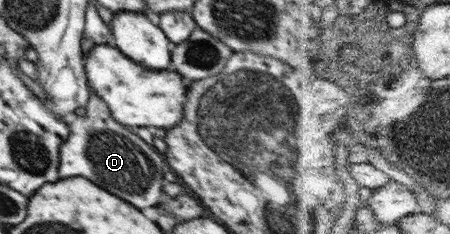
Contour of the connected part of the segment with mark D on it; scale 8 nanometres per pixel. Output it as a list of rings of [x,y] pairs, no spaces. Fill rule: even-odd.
[[[91,93],[86,109],[84,116],[86,120],[74,122],[74,126],[78,128],[82,124],[80,136],[92,136],[92,138],[72,138],[72,124],[68,126],[70,128],[68,139],[59,149],[60,178],[84,176],[96,186],[110,190],[110,194],[116,194],[118,198],[134,204],[136,208],[158,205],[164,196],[162,191],[164,168],[168,169],[169,166],[165,157],[139,138],[134,129],[118,124],[116,118],[110,114],[106,102],[98,94]]]

